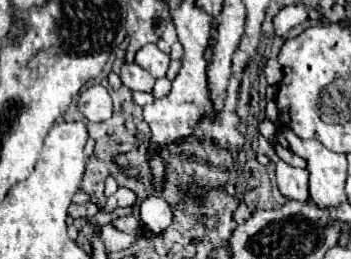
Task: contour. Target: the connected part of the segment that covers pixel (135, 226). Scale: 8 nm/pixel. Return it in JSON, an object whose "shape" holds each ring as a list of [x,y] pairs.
{"shape":[[[134,216],[118,218],[118,220],[114,220],[112,224],[114,224],[118,230],[122,230],[122,232],[134,234],[136,238],[140,238],[140,236],[144,236],[144,238],[156,238],[156,236],[158,236],[158,234],[154,234],[154,232],[146,232],[146,234],[142,234],[142,222],[140,222],[140,218],[134,218]]]}

